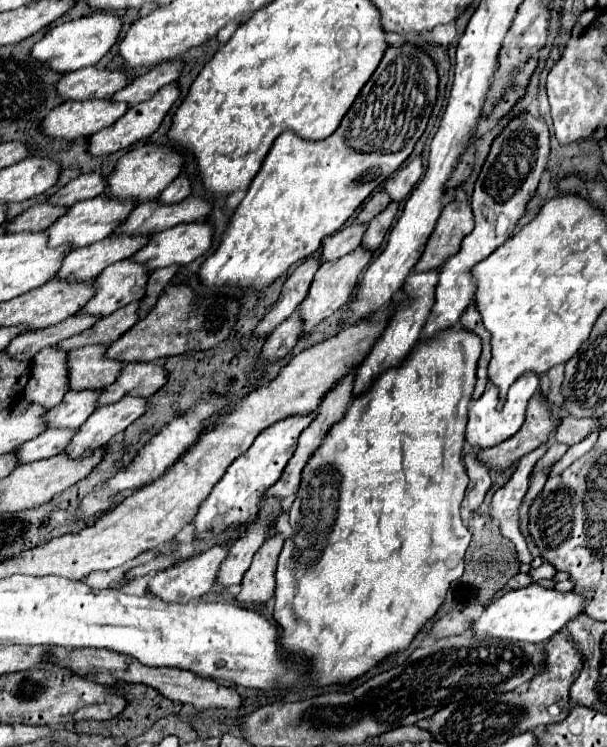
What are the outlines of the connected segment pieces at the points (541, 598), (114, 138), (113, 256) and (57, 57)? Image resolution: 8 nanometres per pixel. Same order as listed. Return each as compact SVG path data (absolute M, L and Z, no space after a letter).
M530 583L528 587L508 591L500 599L486 605L482 615L472 619L470 635L476 639L490 637L490 639L512 639L522 643L544 643L554 633L558 633L566 625L566 621L574 619L582 611L582 605L586 603L588 597L590 593L582 595L576 595L574 591L558 593L554 589L544 589L538 583Z
M170 83L166 87L162 87L150 101L146 103L140 103L140 105L134 105L130 107L112 127L108 127L106 131L98 131L96 135L92 135L88 141L90 141L90 147L88 147L88 153L92 157L100 157L100 155L110 155L114 151L120 151L120 149L126 149L126 147L132 147L134 143L142 141L142 139L148 139L162 123L164 115L168 113L168 109L174 105L174 101L178 99L180 95L180 89L176 83Z
M106 237L94 245L72 249L62 259L62 267L54 279L68 283L90 283L98 273L102 273L102 269L116 261L128 259L132 253L144 247L146 241L148 237Z
M90 13L86 17L56 25L30 49L30 59L54 69L56 73L70 73L88 65L96 65L116 43L120 27L122 21L116 13Z

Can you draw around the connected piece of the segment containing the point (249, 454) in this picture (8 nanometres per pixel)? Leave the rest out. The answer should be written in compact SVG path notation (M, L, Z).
M314 411L304 417L282 419L278 425L264 429L256 437L252 447L244 455L234 459L234 463L226 469L224 477L214 485L210 495L198 507L198 513L192 519L196 535L200 535L204 531L212 531L214 535L224 533L228 527L242 525L254 513L258 513L264 493L268 491L268 487L272 487L280 479L282 469L286 467L288 459L292 457L292 453L296 449L298 433L302 433L302 429L306 429L306 425L310 425L310 417L314 417Z

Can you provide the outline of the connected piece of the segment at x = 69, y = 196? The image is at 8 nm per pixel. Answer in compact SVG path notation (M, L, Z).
M86 173L82 175L82 179L72 179L68 185L64 185L58 193L48 197L46 203L58 205L58 207L72 207L74 203L102 195L104 187L106 187L106 181L100 173Z

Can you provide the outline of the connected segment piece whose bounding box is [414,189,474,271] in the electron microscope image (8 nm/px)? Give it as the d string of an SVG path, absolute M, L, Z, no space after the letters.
M464 189L454 191L454 199L442 209L436 229L432 231L426 249L416 263L416 271L428 271L444 265L448 257L458 253L464 235L468 235L474 227L472 209Z

